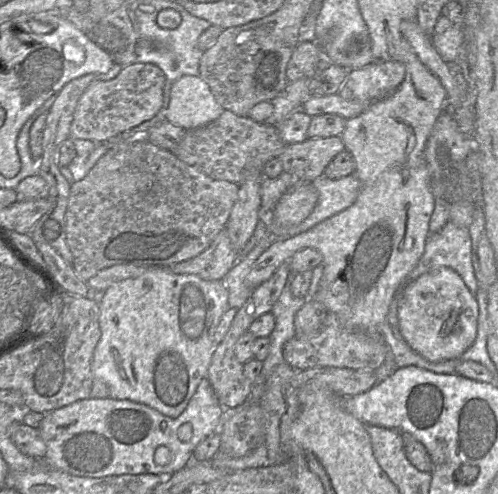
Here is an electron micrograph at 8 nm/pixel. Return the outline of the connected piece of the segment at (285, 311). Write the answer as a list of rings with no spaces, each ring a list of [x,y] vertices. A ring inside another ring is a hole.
[[[294,271],[290,272],[279,299],[270,311],[275,317],[275,327],[269,335],[270,349],[263,362],[259,381],[264,381],[277,365],[284,362],[283,346],[295,336],[295,315],[308,300],[307,297],[296,297],[291,292],[291,283],[296,274]]]

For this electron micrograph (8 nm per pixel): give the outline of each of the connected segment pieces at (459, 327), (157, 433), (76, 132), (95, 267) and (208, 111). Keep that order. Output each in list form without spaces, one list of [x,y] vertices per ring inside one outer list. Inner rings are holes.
[[[441,267],[404,285],[398,306],[400,333],[407,344],[430,362],[459,358],[477,334],[478,303],[459,274]]]
[[[208,378],[201,380],[187,407],[176,418],[165,416],[149,406],[131,400],[110,397],[83,399],[44,415],[38,427],[46,444],[46,454],[41,462],[48,468],[80,477],[100,478],[125,474],[157,474],[168,477],[194,461],[196,446],[206,437],[218,432],[222,421],[223,410]],[[185,423],[191,425],[192,436],[187,441],[181,441],[177,430]]]
[[[135,63],[122,68],[111,80],[94,80],[80,97],[70,127],[70,138],[106,142],[153,119],[163,106],[164,72],[151,63]]]
[[[147,137],[124,139],[116,145],[112,145],[82,180],[71,185],[66,210],[66,238],[68,247],[73,254],[73,269],[82,280],[87,281],[100,270],[117,264],[169,267],[175,263],[193,259],[207,249],[216,236],[225,228],[232,208],[238,198],[238,191],[239,185],[236,183],[210,178],[180,160],[169,150],[153,144]]]
[[[184,75],[172,86],[166,119],[188,130],[216,120],[223,111],[200,76]]]

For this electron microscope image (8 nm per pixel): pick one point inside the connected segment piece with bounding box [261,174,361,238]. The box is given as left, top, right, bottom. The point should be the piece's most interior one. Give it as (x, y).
(334, 195)

